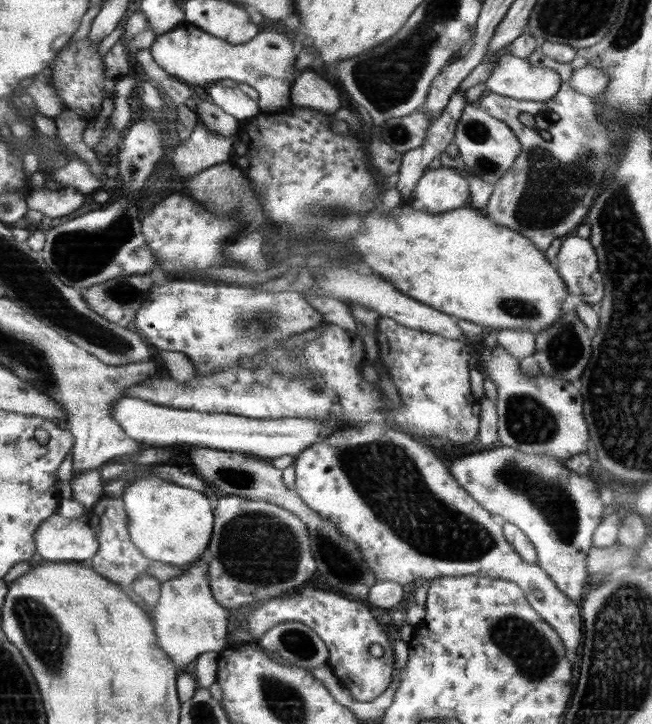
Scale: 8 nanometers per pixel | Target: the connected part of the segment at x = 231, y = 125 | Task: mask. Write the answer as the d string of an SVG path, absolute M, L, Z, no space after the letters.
M204 98L202 102L190 103L191 109L196 112L197 119L200 119L210 131L220 136L232 136L239 132L239 122L232 114L224 112L220 106Z

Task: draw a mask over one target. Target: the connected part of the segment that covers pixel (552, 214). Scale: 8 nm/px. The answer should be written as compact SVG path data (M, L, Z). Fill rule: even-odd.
M535 50L527 60L533 67L555 70L560 75L561 87L550 100L542 102L494 94L482 95L477 100L476 106L502 120L521 144L521 152L510 170L493 184L493 192L483 212L496 224L529 238L544 252L556 238L573 234L587 216L606 172L612 166L612 138L596 118L598 101L595 97L586 96L572 86L571 63L556 62L541 50ZM522 112L534 116L534 128L520 122L518 116Z

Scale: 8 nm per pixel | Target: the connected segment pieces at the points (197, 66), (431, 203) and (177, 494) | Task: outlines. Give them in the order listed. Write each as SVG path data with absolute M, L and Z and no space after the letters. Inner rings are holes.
M182 23L157 36L151 52L152 58L164 72L192 88L202 86L200 91L226 78L253 86L259 94L259 112L266 114L277 113L291 104L291 88L300 75L295 70L294 48L294 42L278 28L263 28L248 42L232 44L192 24Z
M450 167L428 168L420 177L420 180L418 180L418 186L416 185L416 198L422 200L424 210L430 212L430 214L438 214L464 207L470 199L468 181L466 181L466 178L462 177L458 171Z
M148 474L134 482L129 480L121 498L130 540L147 559L182 568L202 559L212 538L214 522L214 511L204 493Z

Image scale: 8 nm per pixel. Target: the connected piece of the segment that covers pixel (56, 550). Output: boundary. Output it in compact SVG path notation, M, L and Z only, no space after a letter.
M51 514L34 532L38 554L46 561L89 563L99 545L90 528L89 517L64 518Z

